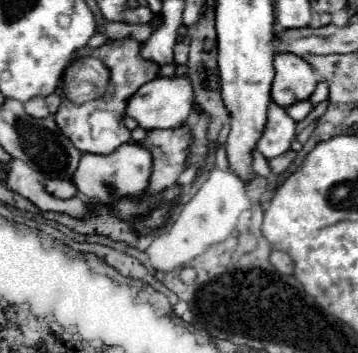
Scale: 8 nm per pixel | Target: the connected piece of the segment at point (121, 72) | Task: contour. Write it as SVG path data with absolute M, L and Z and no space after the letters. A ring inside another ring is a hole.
M121 38L121 40L111 40L109 44L103 44L99 48L79 48L73 54L71 62L77 62L81 58L99 58L109 70L111 70L111 78L109 84L105 88L105 92L91 100L85 102L81 106L75 106L71 100L67 100L61 94L61 106L55 112L55 122L59 126L59 130L81 150L81 152L91 152L91 154L111 154L115 152L121 144L131 142L131 130L122 122L125 117L125 109L127 100L147 82L155 80L159 76L159 64L141 58L141 42L137 42L135 38Z

